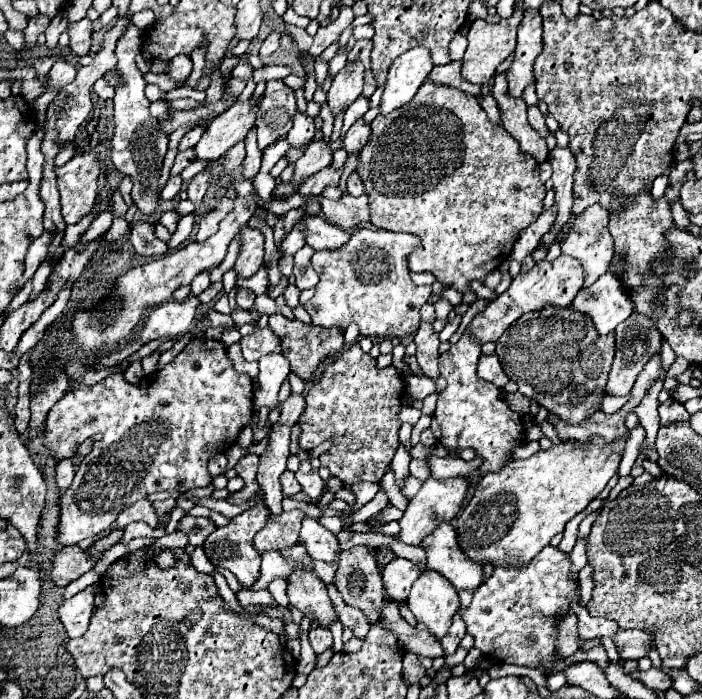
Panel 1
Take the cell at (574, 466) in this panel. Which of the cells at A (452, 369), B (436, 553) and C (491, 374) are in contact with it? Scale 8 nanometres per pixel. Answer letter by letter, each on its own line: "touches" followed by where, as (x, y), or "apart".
A: touches (499, 468)
B: touches (464, 551)
C: apart

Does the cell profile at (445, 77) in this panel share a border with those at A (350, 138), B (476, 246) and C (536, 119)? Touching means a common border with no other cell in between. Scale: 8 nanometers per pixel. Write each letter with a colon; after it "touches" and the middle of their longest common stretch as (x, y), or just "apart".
A: apart
B: touches (452, 87)
C: apart

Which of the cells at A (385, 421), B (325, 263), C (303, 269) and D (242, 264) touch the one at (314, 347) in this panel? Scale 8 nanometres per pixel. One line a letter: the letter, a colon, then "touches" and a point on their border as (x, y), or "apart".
A: touches (339, 351)
B: touches (328, 327)
C: apart
D: apart

